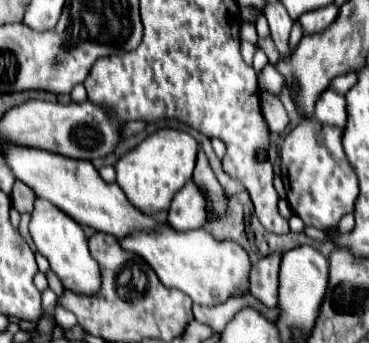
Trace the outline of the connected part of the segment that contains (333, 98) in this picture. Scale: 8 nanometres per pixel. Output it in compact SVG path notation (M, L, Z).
M325 90L315 104L315 116L321 124L331 124L337 128L345 128L347 122L347 102L345 96L335 90Z

